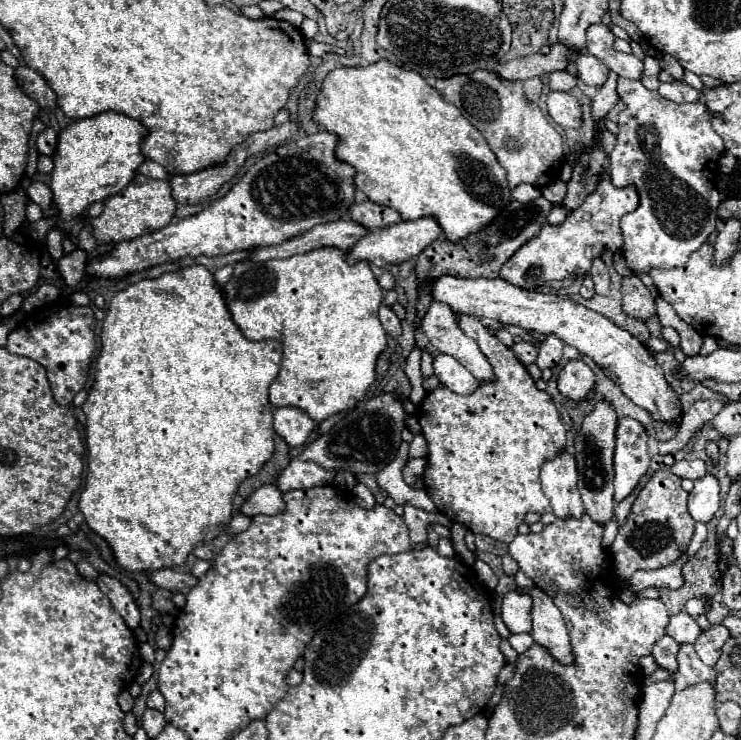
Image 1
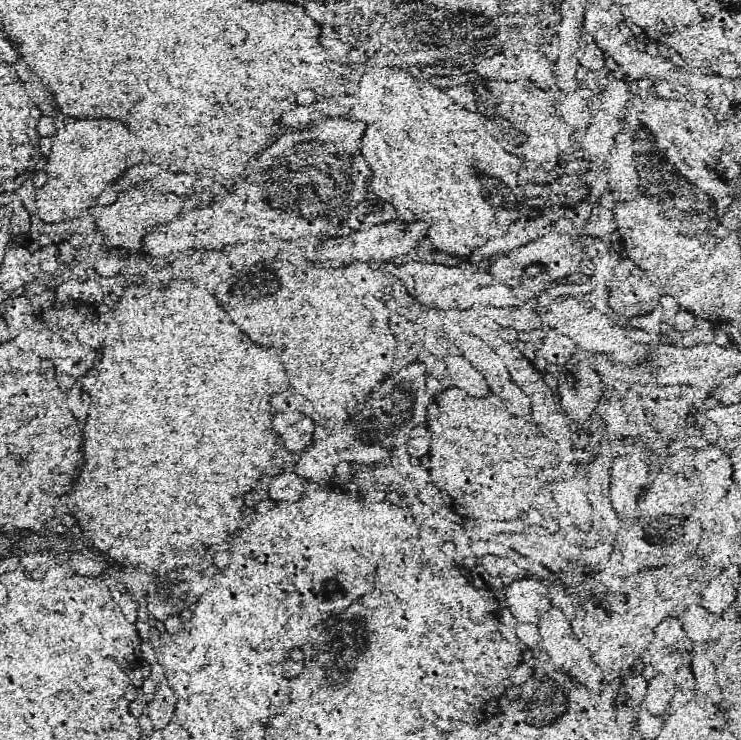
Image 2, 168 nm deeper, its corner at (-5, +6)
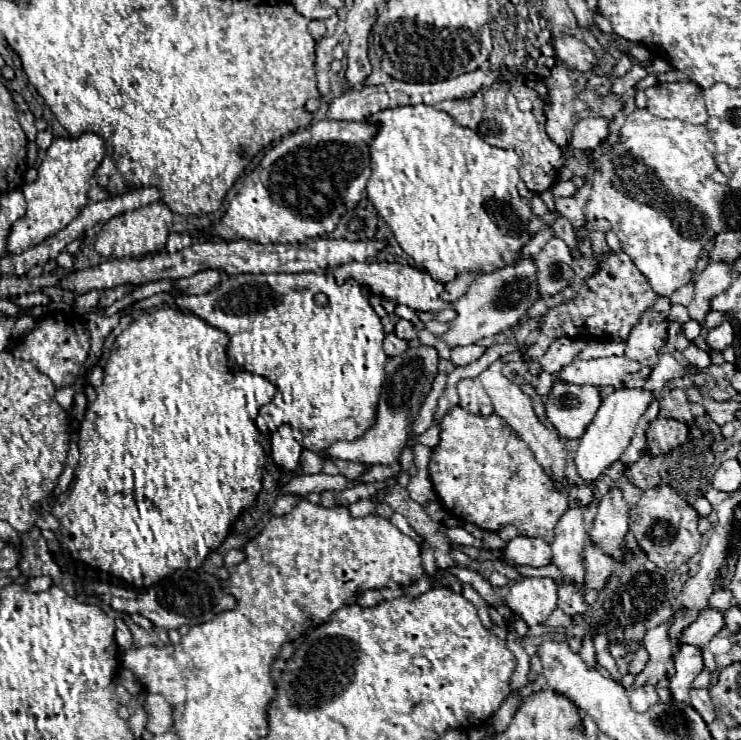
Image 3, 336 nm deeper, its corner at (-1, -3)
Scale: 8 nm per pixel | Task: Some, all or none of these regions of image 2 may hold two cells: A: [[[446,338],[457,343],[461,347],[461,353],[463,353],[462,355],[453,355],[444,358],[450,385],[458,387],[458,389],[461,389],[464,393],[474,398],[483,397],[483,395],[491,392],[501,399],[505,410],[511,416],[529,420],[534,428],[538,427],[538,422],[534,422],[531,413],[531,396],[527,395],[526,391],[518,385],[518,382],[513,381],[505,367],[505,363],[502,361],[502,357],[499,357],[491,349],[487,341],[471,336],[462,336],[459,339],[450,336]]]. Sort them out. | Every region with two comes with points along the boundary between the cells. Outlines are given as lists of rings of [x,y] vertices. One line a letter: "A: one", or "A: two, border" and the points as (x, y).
A: two, border (461, 355), (482, 376), (490, 391)

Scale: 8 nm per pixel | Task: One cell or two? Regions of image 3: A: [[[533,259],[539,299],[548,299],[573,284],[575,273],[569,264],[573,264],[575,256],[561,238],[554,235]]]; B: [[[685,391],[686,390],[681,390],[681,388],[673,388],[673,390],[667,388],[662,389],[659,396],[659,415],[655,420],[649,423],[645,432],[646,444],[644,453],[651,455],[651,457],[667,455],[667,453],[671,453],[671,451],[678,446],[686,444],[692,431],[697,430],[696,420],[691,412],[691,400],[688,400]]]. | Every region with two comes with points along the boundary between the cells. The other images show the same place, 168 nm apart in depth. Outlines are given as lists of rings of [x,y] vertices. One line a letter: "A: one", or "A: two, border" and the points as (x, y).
A: one
B: two, border (658, 416), (679, 419), (692, 430)

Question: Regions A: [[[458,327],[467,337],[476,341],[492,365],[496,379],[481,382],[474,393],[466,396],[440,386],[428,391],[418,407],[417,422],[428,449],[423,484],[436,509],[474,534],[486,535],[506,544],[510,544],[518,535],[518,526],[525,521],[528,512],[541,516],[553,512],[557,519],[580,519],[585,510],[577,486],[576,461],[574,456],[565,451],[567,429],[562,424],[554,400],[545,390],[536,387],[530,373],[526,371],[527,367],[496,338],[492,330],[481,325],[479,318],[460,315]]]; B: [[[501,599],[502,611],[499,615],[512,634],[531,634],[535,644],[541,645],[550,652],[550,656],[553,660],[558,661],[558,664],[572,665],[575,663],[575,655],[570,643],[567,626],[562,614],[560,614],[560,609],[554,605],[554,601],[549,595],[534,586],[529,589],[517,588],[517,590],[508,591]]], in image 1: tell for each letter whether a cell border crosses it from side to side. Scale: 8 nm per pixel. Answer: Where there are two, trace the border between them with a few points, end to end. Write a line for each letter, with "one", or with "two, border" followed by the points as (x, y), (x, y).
A: two, border (564, 451), (555, 457), (547, 459), (539, 468), (540, 487), (552, 511)
B: two, border (517, 590), (526, 592), (532, 599), (531, 633)

